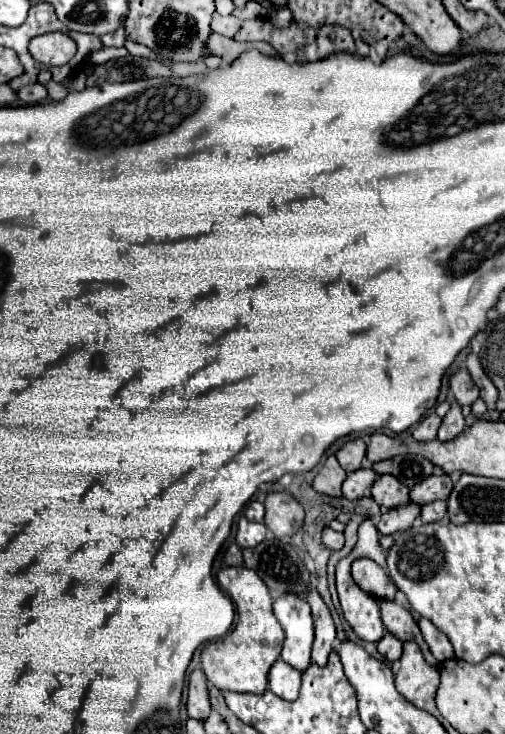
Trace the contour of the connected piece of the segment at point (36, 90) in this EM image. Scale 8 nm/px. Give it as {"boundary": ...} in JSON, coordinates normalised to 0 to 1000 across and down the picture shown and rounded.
{"boundary":[[[55,114],[55,117],[44,117],[36,123],[36,134],[48,139],[48,142],[75,142],[75,139],[87,139],[95,134],[95,125],[83,114]]]}

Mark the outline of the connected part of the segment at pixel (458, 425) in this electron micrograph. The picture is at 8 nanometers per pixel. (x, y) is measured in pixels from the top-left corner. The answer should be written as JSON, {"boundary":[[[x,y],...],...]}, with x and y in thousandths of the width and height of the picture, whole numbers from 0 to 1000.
{"boundary":[[[899,548],[883,564],[883,569],[875,572],[875,580],[865,589],[865,598],[875,602],[887,602],[887,599],[899,599],[907,591],[915,591],[919,586],[919,567],[911,561],[911,553]]]}

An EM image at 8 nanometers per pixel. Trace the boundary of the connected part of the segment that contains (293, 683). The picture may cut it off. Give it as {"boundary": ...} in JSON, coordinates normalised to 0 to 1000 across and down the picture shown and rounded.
{"boundary":[[[547,899],[531,918],[531,935],[562,954],[586,954],[594,946],[594,916],[562,899]]]}

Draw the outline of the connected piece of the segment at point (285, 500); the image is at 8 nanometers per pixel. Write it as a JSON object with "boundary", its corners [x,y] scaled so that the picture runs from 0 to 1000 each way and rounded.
{"boundary":[[[535,670],[527,676],[523,714],[547,733],[582,730],[598,719],[602,692],[570,670]]]}

